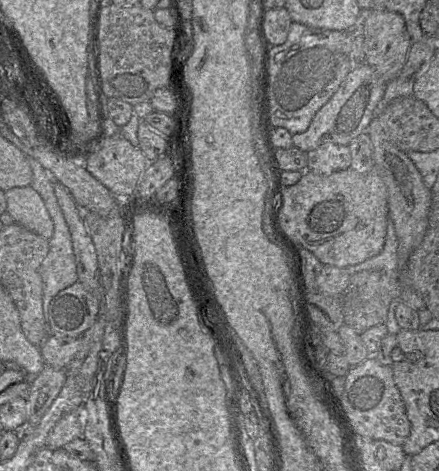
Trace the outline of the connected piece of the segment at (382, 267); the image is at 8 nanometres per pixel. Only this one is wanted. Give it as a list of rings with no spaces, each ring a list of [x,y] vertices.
[[[388,218],[386,237],[382,251],[362,263],[346,267],[347,273],[355,274],[364,270],[384,271],[390,278],[399,279],[398,240],[393,221]]]

